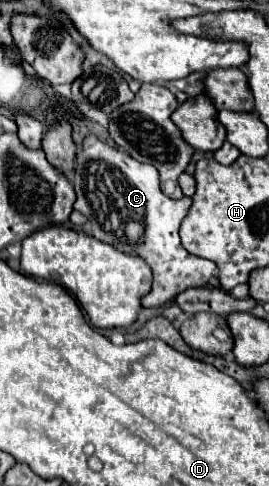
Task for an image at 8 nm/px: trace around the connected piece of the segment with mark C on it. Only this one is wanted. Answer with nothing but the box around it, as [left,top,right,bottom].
[72,134,218,308]

